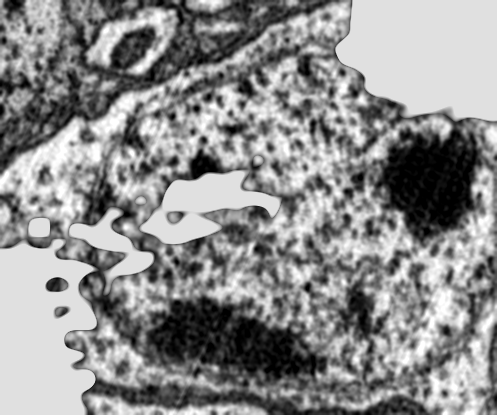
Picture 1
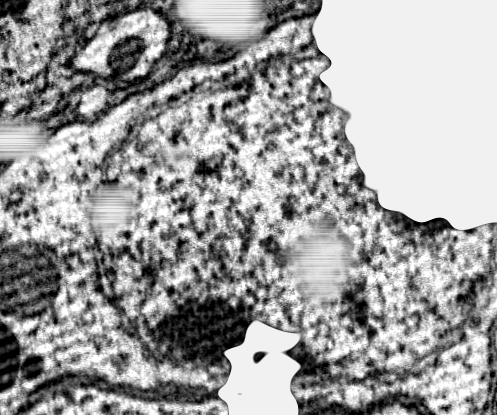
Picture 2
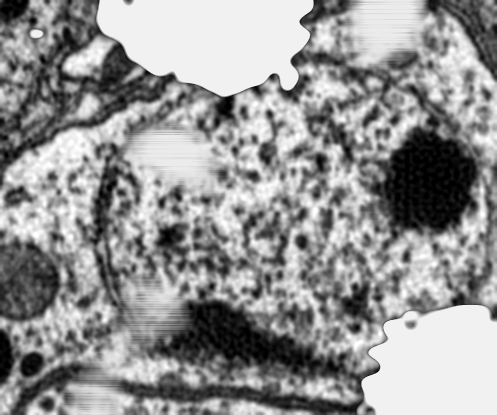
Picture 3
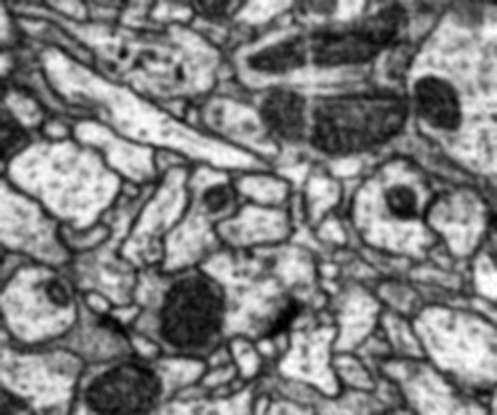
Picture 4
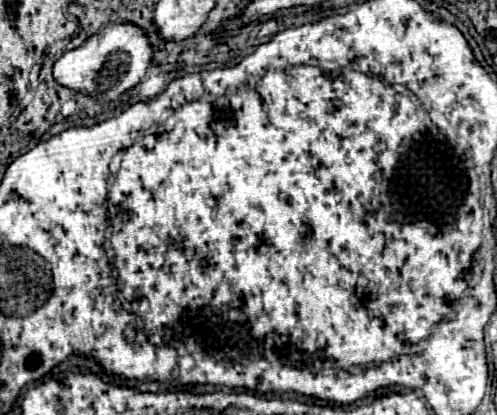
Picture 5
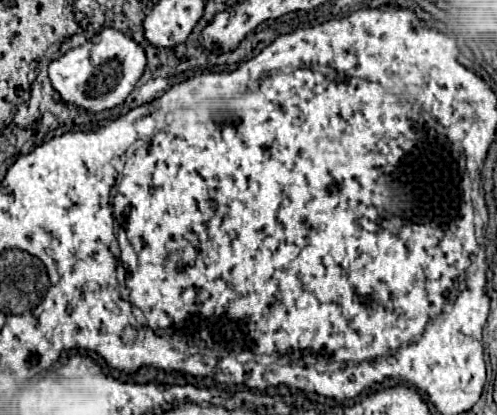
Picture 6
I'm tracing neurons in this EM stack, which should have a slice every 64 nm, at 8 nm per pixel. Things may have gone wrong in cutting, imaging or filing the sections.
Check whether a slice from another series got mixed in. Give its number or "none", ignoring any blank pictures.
4

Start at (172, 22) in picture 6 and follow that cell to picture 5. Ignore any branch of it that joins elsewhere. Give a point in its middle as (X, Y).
(180, 14)

